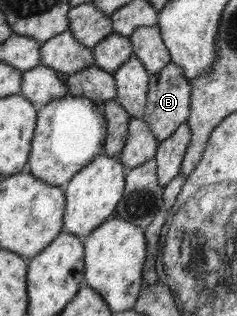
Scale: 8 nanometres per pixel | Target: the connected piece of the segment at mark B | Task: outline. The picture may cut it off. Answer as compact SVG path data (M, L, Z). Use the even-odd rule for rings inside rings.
M173 61L162 71L149 74L147 107L141 118L149 125L150 131L158 141L168 139L181 123L187 121L190 113L191 89L191 82L183 76L181 67Z

